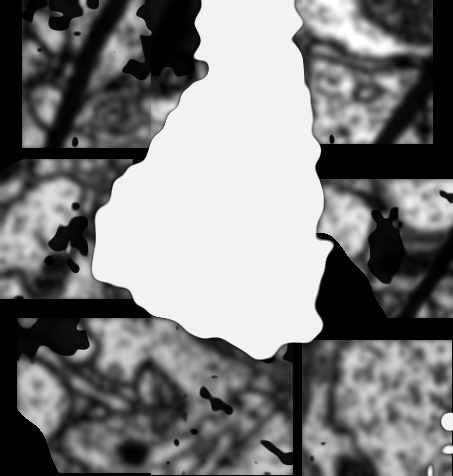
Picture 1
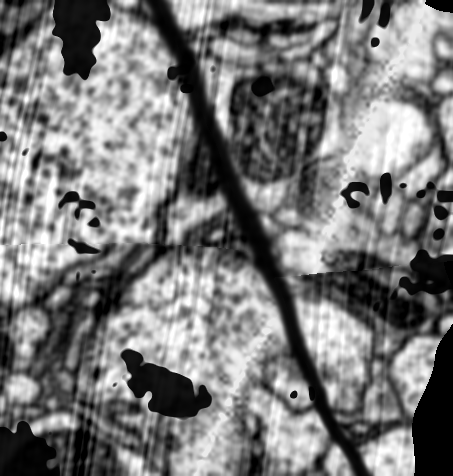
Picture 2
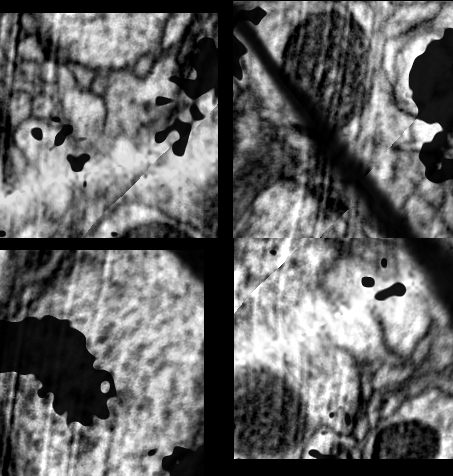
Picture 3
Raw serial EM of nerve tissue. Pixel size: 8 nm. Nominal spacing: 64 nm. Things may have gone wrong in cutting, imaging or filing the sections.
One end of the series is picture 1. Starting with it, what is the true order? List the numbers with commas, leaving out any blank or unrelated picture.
1, 2, 3

